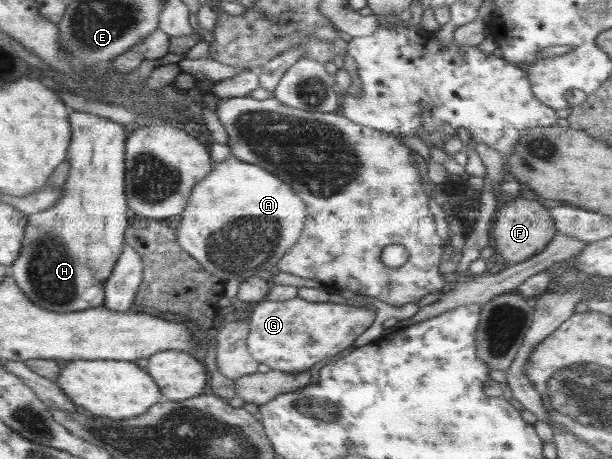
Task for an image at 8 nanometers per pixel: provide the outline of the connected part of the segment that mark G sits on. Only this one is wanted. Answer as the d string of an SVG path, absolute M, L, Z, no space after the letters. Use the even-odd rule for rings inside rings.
M300 297L285 301L264 300L258 303L248 321L249 333L247 348L254 360L266 364L271 370L282 372L302 372L308 370L326 358L334 358L348 346L355 344L357 338L370 327L376 316L376 307L358 307L353 305L335 304L330 301L310 302Z

